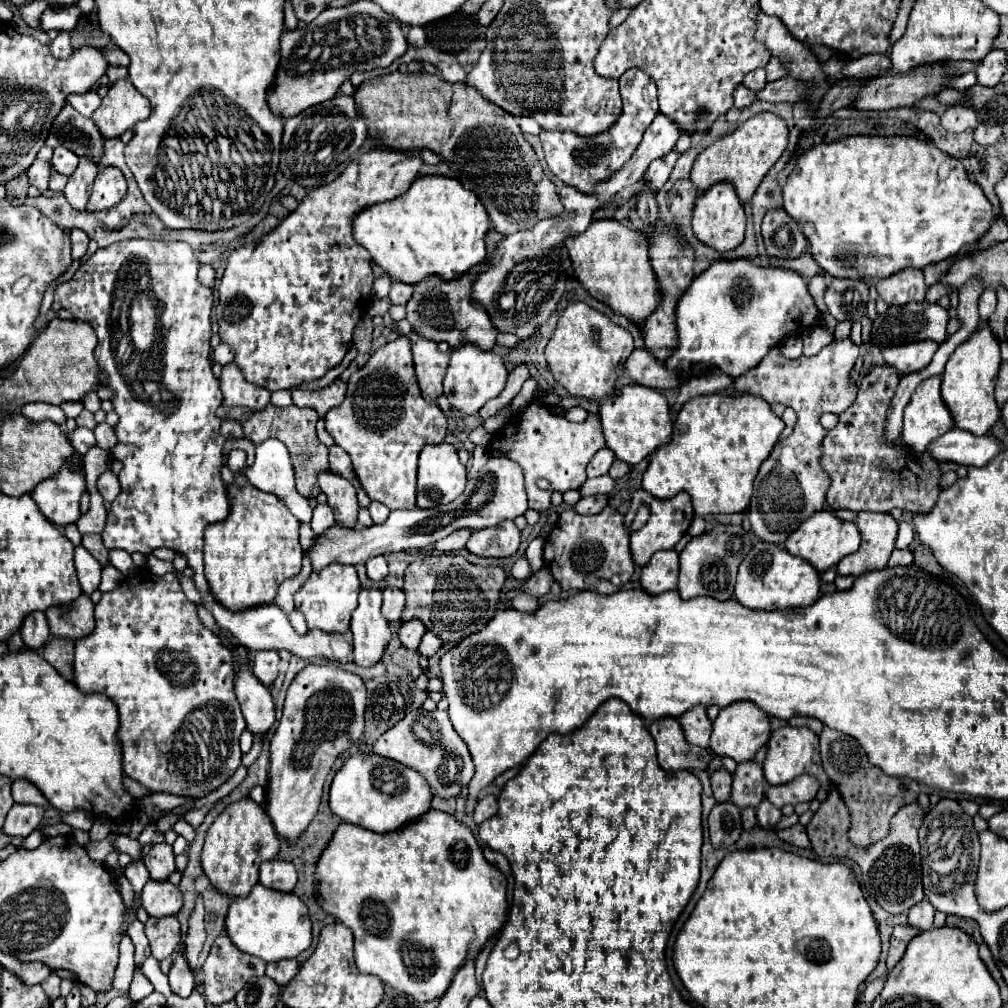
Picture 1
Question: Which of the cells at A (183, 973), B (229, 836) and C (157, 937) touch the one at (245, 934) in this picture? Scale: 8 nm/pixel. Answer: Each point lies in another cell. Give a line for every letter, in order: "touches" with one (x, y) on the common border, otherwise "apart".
A: apart
B: touches (247, 893)
C: apart

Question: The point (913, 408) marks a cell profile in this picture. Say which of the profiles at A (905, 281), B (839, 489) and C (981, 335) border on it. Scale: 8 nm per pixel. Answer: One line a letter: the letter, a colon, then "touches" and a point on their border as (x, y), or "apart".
A: apart
B: touches (911, 452)
C: touches (945, 403)

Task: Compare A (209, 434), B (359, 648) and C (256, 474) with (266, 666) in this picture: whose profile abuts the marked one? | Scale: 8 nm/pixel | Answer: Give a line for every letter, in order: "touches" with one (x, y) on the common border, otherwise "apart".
A: touches (264, 650)
B: apart
C: apart

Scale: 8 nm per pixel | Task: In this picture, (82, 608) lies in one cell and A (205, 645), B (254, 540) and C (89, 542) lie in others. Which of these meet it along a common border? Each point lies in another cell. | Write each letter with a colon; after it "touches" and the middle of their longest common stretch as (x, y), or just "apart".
A: touches (93, 627)
B: apart
C: apart

